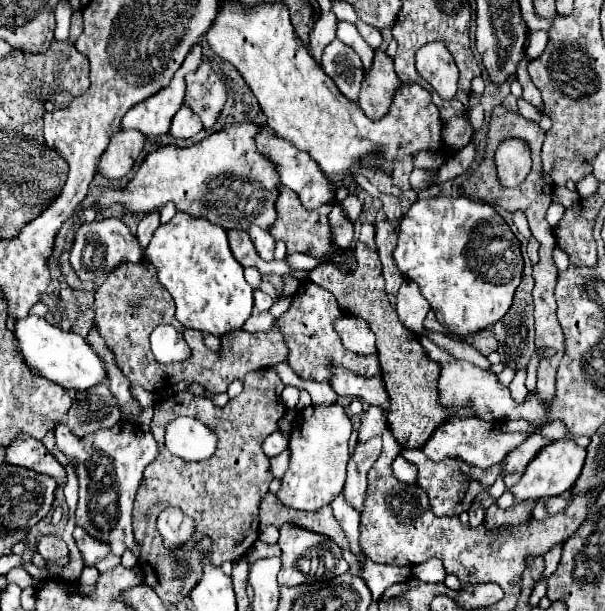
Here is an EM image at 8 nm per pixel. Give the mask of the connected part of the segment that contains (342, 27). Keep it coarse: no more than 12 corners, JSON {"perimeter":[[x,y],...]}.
{"perimeter":[[339,24],[337,38],[349,44],[363,62],[363,72],[373,66],[375,50],[359,36],[353,24]]}

